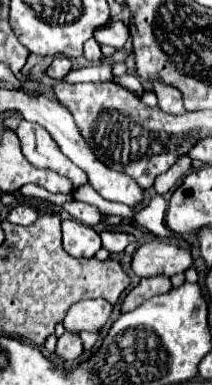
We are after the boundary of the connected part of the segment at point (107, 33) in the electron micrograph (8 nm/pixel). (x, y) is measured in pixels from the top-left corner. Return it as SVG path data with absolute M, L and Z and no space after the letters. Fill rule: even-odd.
M112 19L112 21L108 21L108 25L96 29L94 39L96 39L100 45L112 45L112 47L120 49L120 47L124 47L124 43L128 41L128 35L130 35L130 33L128 33L128 27L126 27L122 21Z

